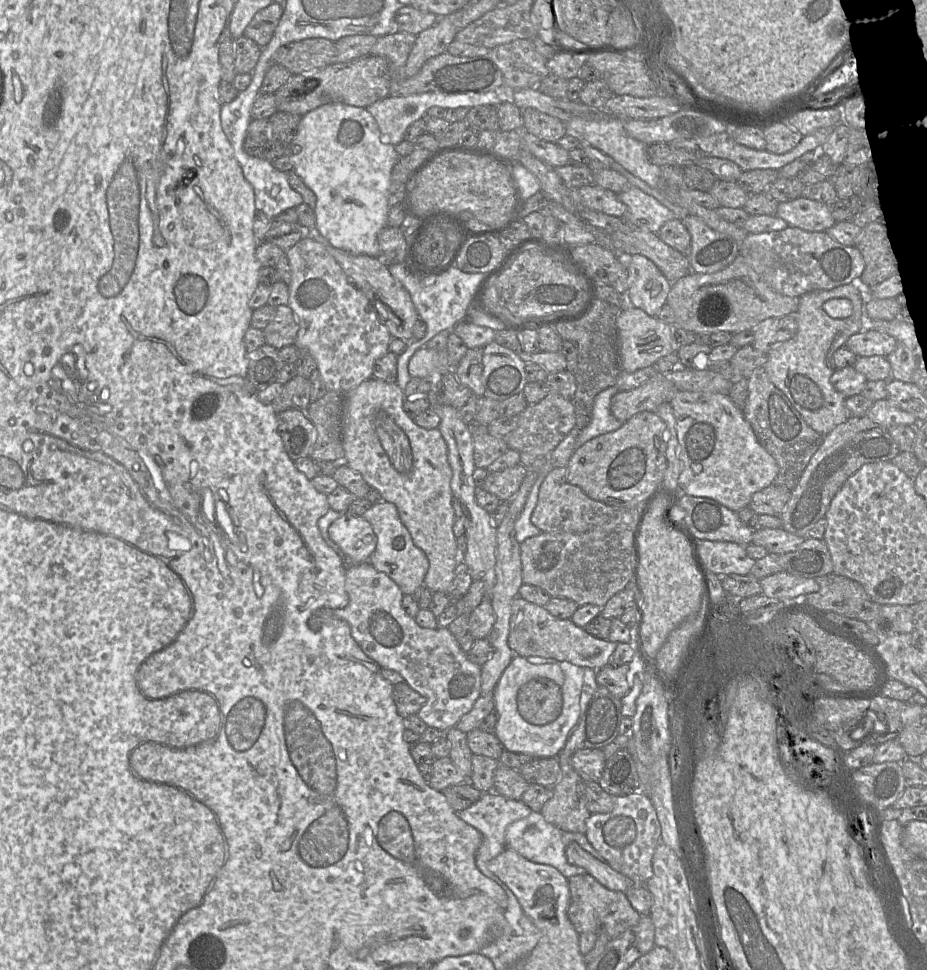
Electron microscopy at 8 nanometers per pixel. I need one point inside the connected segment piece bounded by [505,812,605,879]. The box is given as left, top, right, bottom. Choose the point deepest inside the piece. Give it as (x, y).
(538, 841)

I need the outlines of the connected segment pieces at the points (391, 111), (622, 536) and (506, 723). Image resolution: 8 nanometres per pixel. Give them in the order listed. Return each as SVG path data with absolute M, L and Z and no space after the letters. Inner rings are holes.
M468 91L460 94L425 92L409 96L389 95L375 102L366 109L375 119L385 141L395 146L403 140L403 135L406 129L413 122L424 117L427 113L427 110L433 106L438 106L445 110L459 107L472 108L481 105L497 107L504 100L504 94L505 93L502 93L501 91L489 91L485 93L477 91Z
M616 507L617 515L606 523L584 533L546 533L527 538L520 544L522 580L538 586L553 598L566 598L579 606L593 604L603 608L610 598L635 580L634 538L640 513L639 507Z
M514 655L510 664L503 671L493 691L493 698L498 722L495 735L505 750L524 754L531 759L558 757L566 744L569 733L577 724L580 713L580 696L584 680L584 671L588 667L580 667L567 661L554 658L523 657ZM534 678L548 678L562 690L563 707L559 717L546 725L535 725L525 721L518 712L517 694L519 688Z

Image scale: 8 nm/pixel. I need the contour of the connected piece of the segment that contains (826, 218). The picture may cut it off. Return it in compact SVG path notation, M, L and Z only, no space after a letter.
M802 196L779 203L776 216L786 221L791 227L809 232L826 232L836 223L827 204Z

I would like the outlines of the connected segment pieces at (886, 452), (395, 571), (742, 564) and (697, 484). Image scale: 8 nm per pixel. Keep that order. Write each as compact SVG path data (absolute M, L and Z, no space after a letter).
M868 416L849 418L824 436L823 443L812 456L779 516L781 528L808 538L809 531L825 517L832 499L850 476L866 464L892 461L900 452L888 429L874 423Z
M382 500L373 504L362 517L370 523L377 538L376 547L368 562L394 581L404 595L413 594L424 585L429 561L424 552L413 543L409 531L400 520L396 506Z
M697 540L698 557L707 571L718 576L747 575L750 573L756 560L748 556L746 547L728 541Z
M679 391L669 402L676 419L681 473L676 494L710 498L733 512L748 507L752 496L773 484L779 468L775 459L758 442L754 431L729 395Z

